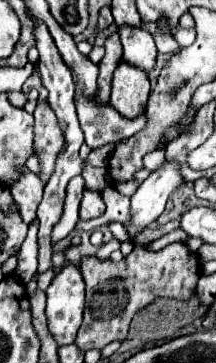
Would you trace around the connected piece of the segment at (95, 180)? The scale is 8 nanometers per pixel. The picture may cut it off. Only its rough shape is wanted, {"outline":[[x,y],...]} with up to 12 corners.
{"outline":[[84,167],[86,189],[102,193],[112,183],[108,171]]}

